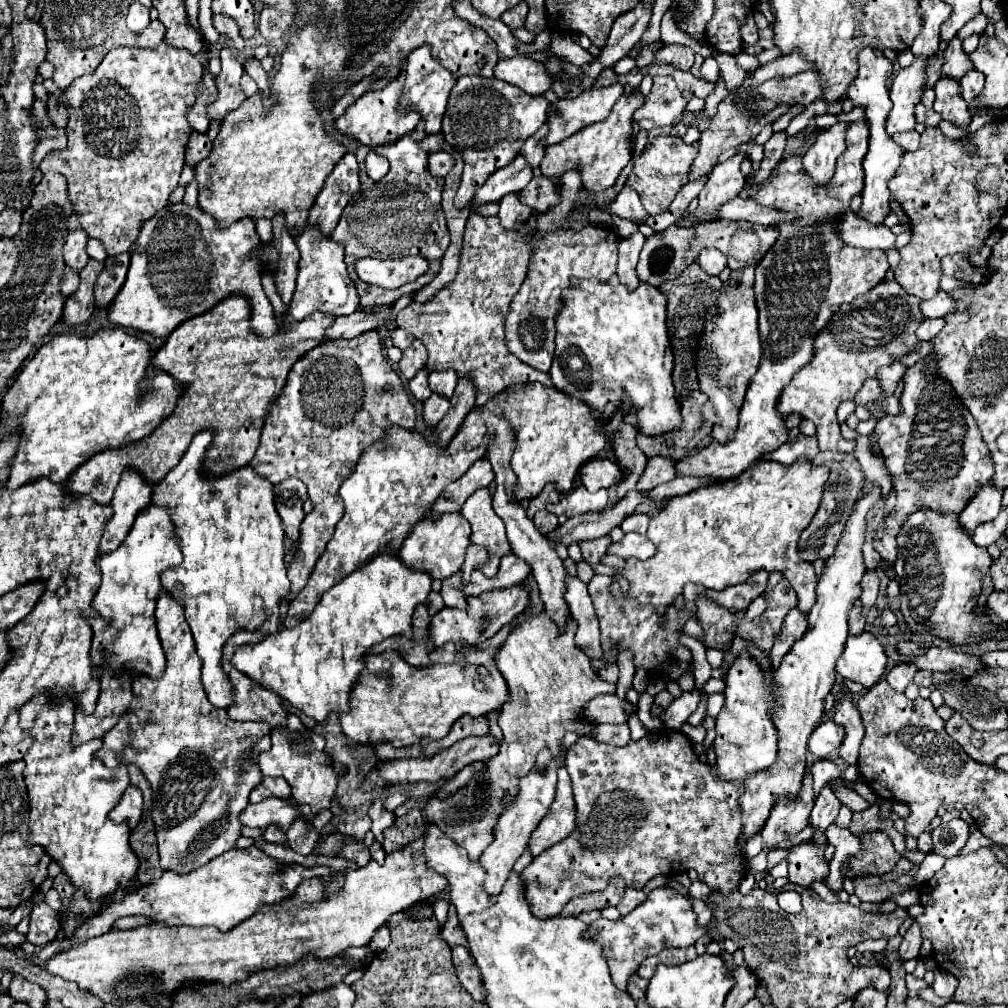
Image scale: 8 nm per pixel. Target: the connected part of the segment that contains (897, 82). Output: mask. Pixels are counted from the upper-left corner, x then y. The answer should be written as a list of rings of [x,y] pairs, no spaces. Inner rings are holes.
[[[915,57],[913,65],[907,69],[899,69],[893,79],[889,97],[893,101],[893,109],[887,115],[887,133],[893,137],[899,131],[915,129],[913,109],[921,99],[925,85],[925,57]]]

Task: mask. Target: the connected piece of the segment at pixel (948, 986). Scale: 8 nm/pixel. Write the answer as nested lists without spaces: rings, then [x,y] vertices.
[[[935,971],[935,981],[931,985],[939,997],[953,997],[957,981],[947,971]]]

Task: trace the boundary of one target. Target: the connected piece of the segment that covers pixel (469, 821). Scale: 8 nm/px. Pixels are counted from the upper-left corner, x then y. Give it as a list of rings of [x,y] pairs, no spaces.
[[[545,613],[531,619],[519,615],[517,619],[521,623],[509,633],[495,657],[495,663],[511,691],[511,701],[501,707],[499,717],[499,727],[503,731],[501,749],[493,759],[487,761],[487,767],[479,777],[469,779],[467,785],[443,799],[435,795],[429,797],[427,805],[423,807],[425,819],[435,821],[435,825],[439,825],[447,837],[467,849],[471,861],[477,861],[493,841],[497,819],[517,797],[519,779],[535,769],[537,753],[541,749],[549,749],[553,757],[559,757],[565,751],[561,741],[567,731],[579,733],[581,737],[591,737],[595,727],[583,721],[587,701],[597,695],[615,693],[615,685],[601,681],[597,671],[591,669],[589,657],[577,649],[577,623],[573,619],[567,621],[563,633],[559,633],[559,627]]]

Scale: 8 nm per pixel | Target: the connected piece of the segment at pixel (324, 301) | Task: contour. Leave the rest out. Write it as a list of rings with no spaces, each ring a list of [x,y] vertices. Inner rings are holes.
[[[307,227],[297,239],[295,239],[301,261],[299,261],[299,275],[297,275],[297,287],[293,293],[293,301],[289,303],[289,315],[295,321],[307,319],[311,313],[331,313],[331,315],[351,315],[359,307],[359,295],[355,291],[353,281],[347,275],[347,267],[343,261],[343,245],[335,243],[331,237],[323,237],[319,229]]]

